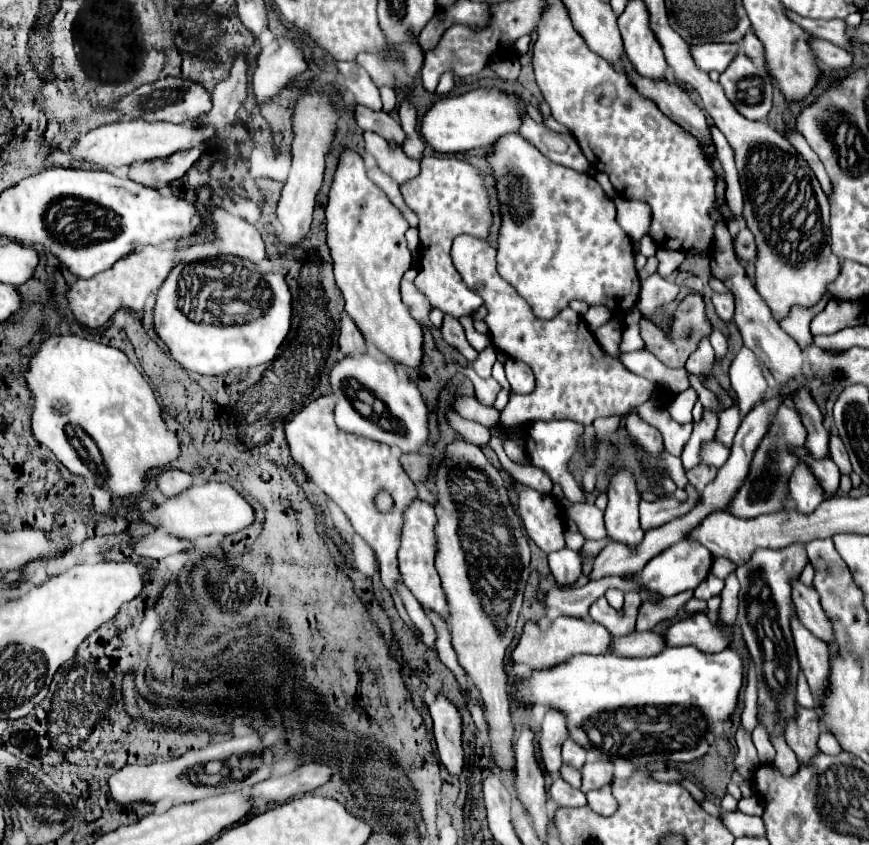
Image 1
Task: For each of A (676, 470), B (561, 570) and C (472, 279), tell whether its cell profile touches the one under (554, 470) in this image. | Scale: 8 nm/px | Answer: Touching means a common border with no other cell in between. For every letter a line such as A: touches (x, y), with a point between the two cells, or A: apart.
A: apart
B: apart
C: touches (556, 419)

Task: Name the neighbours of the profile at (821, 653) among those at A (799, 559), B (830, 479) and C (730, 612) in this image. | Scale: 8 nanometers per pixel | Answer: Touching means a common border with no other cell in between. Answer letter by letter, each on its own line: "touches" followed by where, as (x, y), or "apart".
A: touches (793, 643)
B: apart
C: apart

